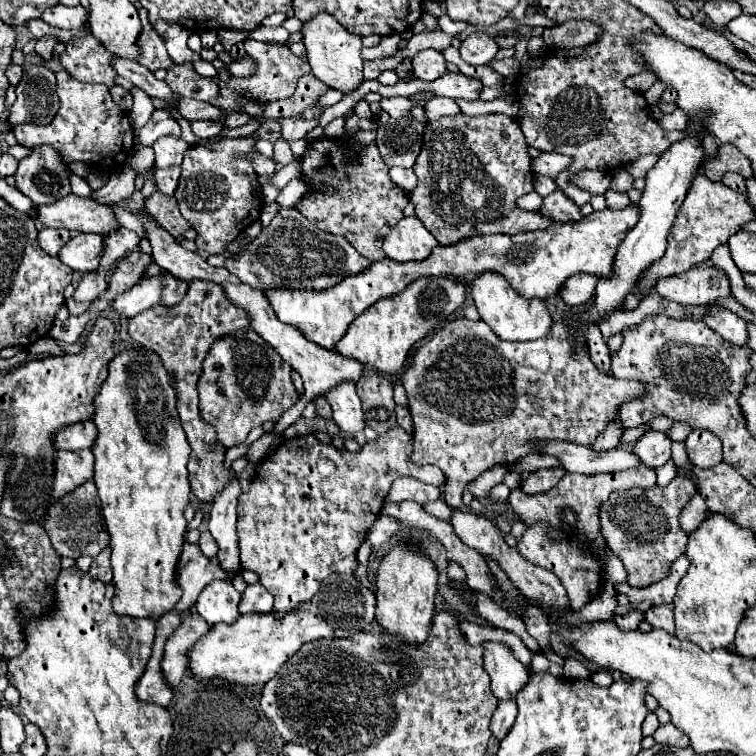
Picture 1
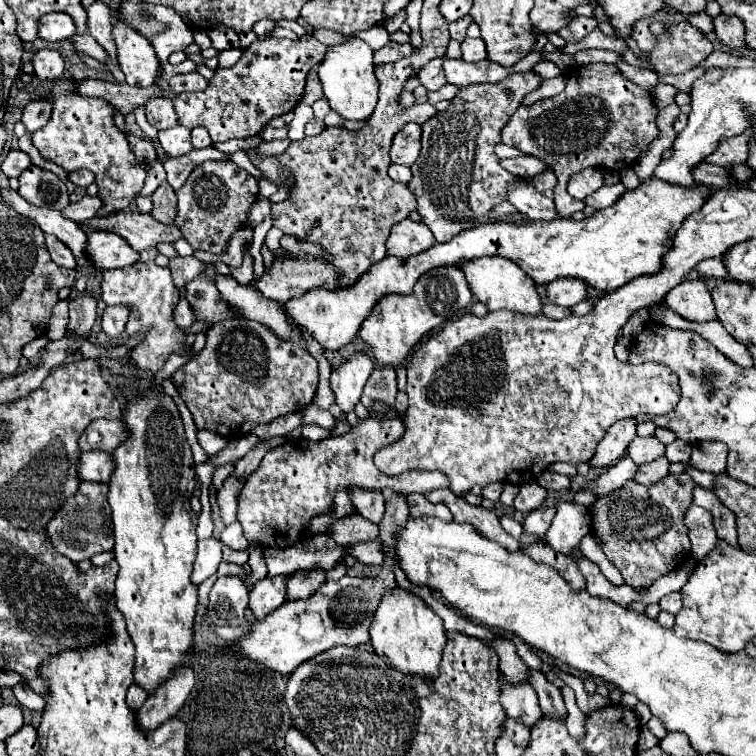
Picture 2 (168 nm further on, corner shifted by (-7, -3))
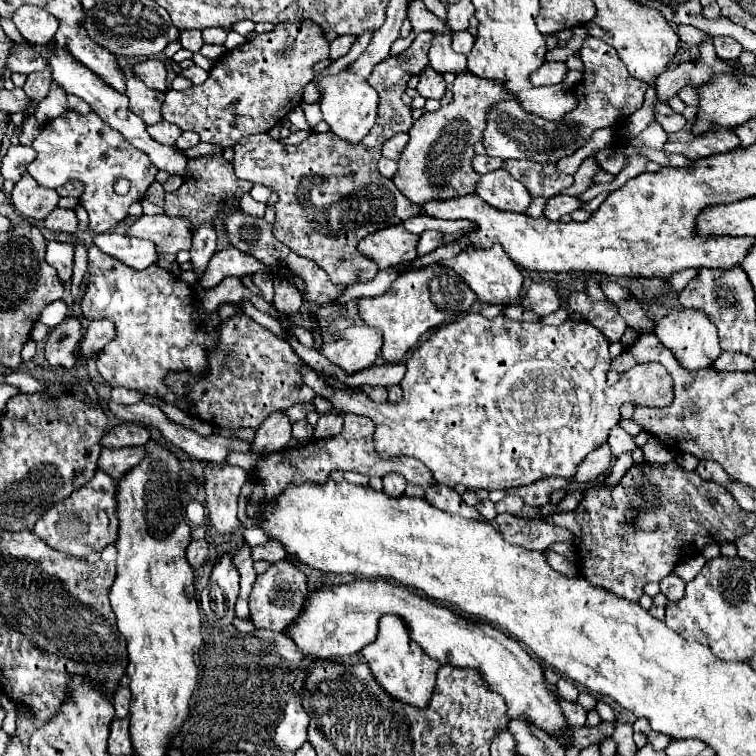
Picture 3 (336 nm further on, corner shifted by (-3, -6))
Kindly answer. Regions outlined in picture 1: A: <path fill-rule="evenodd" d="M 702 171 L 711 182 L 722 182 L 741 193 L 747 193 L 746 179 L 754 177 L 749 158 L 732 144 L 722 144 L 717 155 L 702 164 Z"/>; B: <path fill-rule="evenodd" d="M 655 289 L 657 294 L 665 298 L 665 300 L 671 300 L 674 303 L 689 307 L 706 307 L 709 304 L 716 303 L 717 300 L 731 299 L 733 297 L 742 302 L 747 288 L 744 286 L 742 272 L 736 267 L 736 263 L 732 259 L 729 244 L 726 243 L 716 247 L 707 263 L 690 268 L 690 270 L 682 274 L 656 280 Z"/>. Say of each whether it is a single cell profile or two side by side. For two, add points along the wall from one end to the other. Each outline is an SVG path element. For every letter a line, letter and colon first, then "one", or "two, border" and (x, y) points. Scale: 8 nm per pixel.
A: two, border (745, 179), (739, 173), (728, 172), (721, 181)
B: two, border (708, 262), (716, 265), (730, 278), (731, 291), (734, 296)

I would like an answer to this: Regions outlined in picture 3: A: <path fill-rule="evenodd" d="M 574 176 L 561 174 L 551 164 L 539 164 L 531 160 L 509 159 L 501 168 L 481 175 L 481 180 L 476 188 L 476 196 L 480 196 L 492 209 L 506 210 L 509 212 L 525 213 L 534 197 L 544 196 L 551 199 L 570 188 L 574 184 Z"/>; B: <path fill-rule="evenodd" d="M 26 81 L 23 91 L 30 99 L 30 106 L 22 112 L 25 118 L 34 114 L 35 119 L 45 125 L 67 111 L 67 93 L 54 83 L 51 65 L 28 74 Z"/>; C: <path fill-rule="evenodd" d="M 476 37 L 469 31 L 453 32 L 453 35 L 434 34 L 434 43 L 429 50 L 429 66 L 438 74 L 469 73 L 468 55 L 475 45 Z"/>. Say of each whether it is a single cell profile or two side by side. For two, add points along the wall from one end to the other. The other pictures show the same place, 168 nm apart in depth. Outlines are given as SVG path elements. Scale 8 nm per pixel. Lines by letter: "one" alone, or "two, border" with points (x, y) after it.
A: two, border (502, 168), (506, 169), (533, 197)
B: two, border (54, 83), (49, 88), (46, 96), (36, 106), (34, 113)
C: two, border (451, 36), (452, 49), (467, 55)

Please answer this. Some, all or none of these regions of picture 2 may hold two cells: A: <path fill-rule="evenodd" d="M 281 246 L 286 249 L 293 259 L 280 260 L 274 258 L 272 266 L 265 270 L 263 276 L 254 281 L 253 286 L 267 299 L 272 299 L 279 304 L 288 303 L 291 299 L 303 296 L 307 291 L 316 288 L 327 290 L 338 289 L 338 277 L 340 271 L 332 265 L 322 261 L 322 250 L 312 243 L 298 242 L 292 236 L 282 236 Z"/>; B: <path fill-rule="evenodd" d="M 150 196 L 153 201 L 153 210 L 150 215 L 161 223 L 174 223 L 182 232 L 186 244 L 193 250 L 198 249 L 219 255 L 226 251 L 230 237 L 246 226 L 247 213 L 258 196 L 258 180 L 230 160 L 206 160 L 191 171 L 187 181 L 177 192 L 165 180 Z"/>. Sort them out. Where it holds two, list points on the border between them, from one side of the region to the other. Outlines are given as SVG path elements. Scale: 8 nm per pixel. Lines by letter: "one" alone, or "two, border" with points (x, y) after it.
A: one
B: two, border (176, 192), (177, 204), (174, 222)

